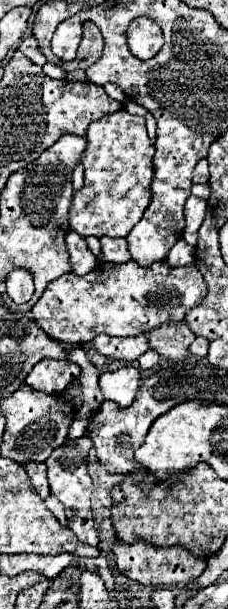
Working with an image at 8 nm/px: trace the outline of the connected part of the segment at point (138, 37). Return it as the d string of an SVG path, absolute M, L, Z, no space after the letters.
M139 17L129 25L127 43L138 59L150 59L163 46L164 38L160 27L154 21Z

